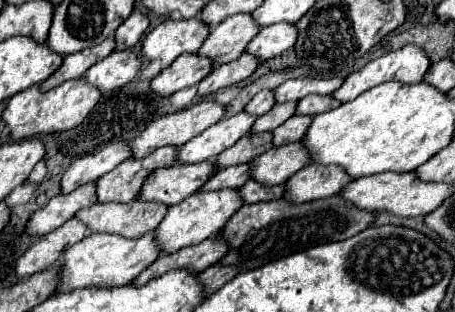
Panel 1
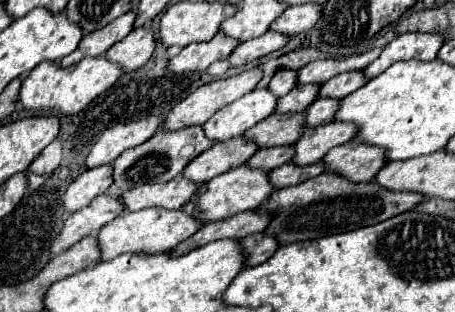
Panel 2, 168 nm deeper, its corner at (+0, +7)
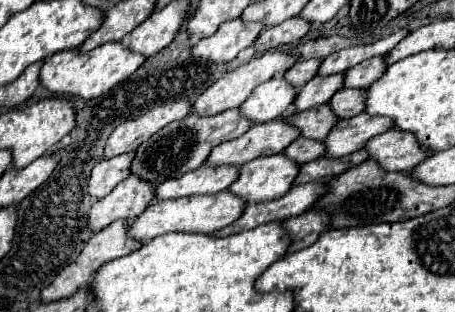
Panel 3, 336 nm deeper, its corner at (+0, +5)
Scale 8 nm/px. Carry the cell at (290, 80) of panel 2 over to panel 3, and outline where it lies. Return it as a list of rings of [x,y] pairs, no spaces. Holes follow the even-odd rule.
[[[315,58],[303,60],[303,62],[295,62],[295,64],[285,72],[285,80],[287,80],[289,84],[293,84],[293,88],[299,90],[301,86],[305,86],[305,84],[317,74],[319,64],[321,64],[321,60],[315,60]]]

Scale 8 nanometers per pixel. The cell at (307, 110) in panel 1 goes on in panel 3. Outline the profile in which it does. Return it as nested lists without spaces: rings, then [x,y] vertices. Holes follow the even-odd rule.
[[[383,56],[371,58],[367,62],[361,62],[359,66],[353,66],[351,70],[345,72],[343,88],[355,88],[355,90],[365,90],[369,88],[375,80],[383,76],[387,66],[383,64]]]

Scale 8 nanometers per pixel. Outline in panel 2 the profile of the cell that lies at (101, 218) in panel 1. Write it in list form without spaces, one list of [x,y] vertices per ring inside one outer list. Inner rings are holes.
[[[177,176],[175,180],[169,180],[165,184],[143,184],[131,188],[123,194],[123,202],[125,208],[131,212],[151,208],[151,206],[177,210],[183,204],[187,204],[187,200],[191,200],[199,188],[201,188],[199,182],[193,182],[185,176]]]

